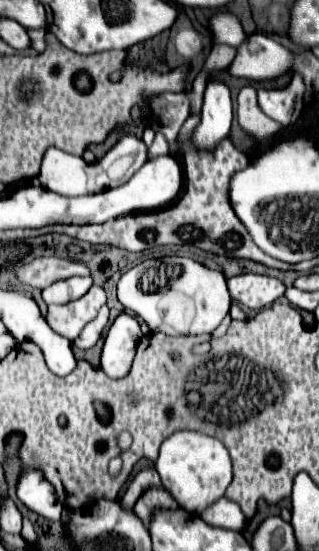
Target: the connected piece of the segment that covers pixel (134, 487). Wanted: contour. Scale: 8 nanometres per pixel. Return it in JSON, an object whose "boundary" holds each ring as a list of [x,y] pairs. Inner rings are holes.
{"boundary":[[[147,467],[147,469],[141,469],[129,483],[129,489],[125,491],[125,495],[121,497],[121,503],[125,503],[125,507],[133,507],[137,497],[151,485],[159,485],[161,487],[161,481],[159,481],[159,475],[155,471],[155,467]]]}

